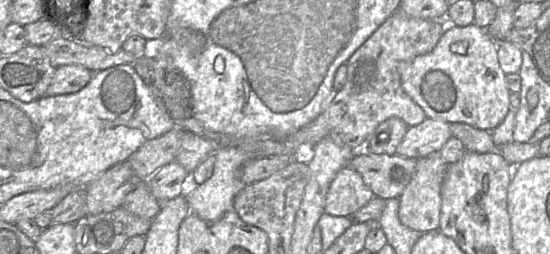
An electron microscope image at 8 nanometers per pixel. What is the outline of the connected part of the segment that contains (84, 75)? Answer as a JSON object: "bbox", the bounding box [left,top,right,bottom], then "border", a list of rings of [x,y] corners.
{"bbox":[44,65,93,96],"border":[[[80,65],[57,67],[44,96],[76,93],[89,83],[93,74]]]}

